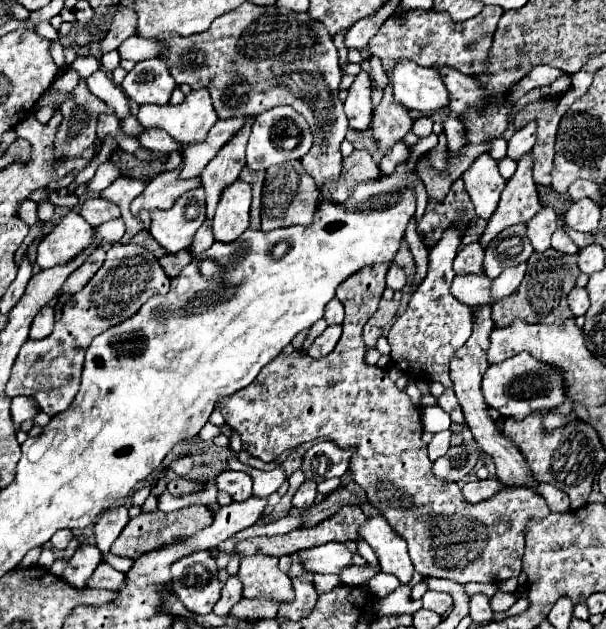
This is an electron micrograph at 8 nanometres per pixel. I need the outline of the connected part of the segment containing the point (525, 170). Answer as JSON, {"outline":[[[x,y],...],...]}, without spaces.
{"outline":[[[527,154],[525,158],[521,158],[517,164],[517,172],[515,176],[507,182],[503,194],[501,194],[501,202],[497,212],[493,214],[493,218],[489,220],[487,228],[483,230],[479,242],[483,248],[489,246],[489,242],[507,226],[519,224],[519,222],[527,222],[531,220],[539,210],[541,210],[541,202],[537,196],[537,186],[533,182],[531,170],[533,170],[533,158],[531,154]]]}

